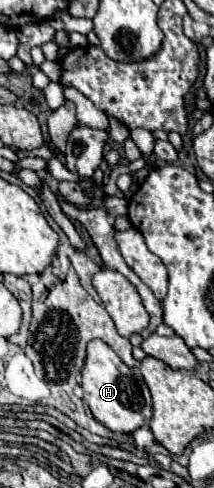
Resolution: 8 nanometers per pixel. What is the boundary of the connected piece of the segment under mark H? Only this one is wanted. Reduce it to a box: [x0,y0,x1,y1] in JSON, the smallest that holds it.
[82,339,152,433]

